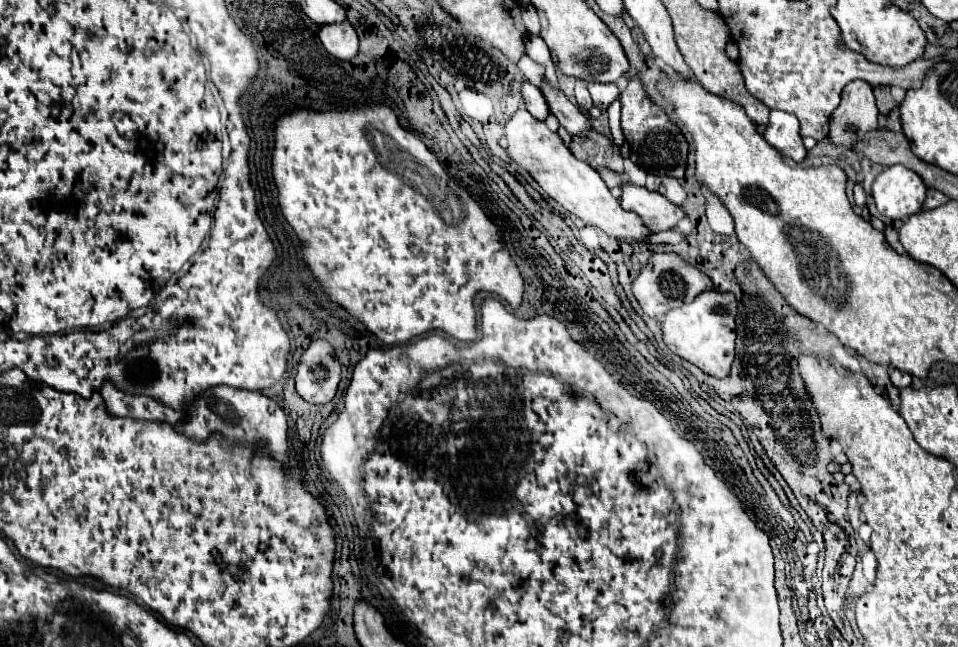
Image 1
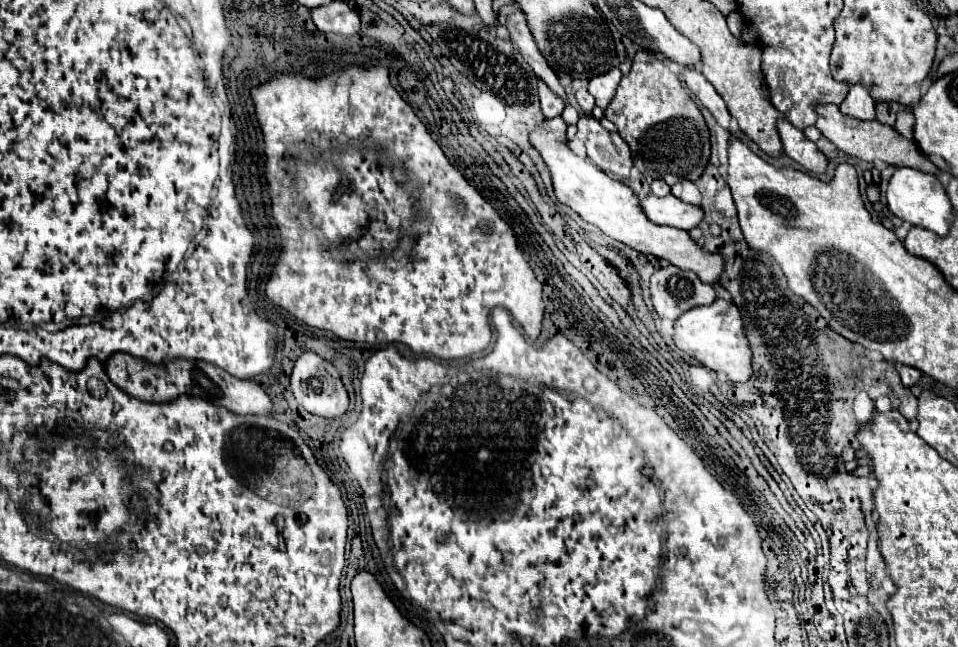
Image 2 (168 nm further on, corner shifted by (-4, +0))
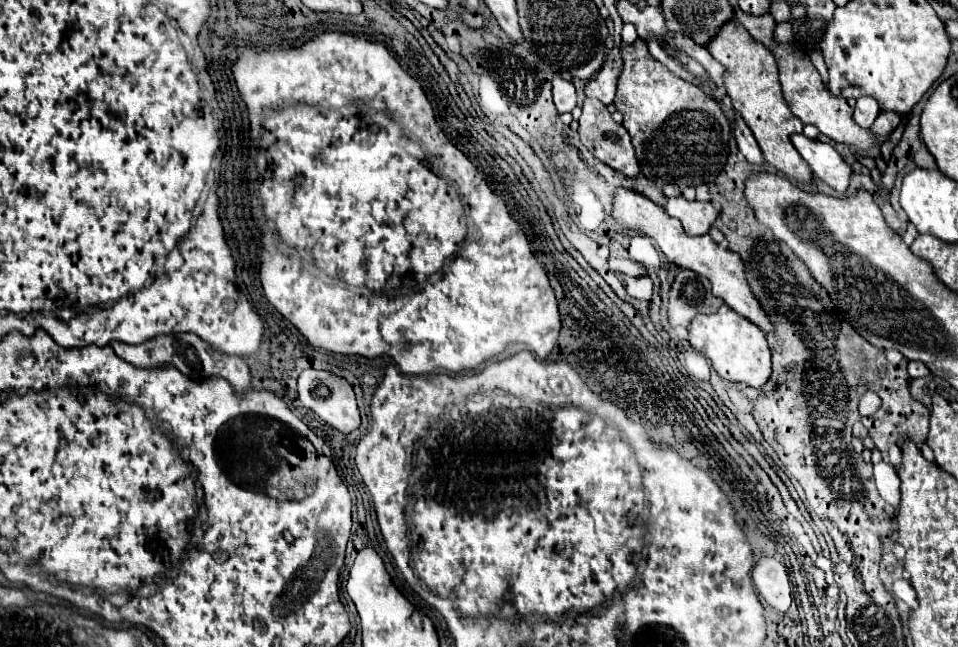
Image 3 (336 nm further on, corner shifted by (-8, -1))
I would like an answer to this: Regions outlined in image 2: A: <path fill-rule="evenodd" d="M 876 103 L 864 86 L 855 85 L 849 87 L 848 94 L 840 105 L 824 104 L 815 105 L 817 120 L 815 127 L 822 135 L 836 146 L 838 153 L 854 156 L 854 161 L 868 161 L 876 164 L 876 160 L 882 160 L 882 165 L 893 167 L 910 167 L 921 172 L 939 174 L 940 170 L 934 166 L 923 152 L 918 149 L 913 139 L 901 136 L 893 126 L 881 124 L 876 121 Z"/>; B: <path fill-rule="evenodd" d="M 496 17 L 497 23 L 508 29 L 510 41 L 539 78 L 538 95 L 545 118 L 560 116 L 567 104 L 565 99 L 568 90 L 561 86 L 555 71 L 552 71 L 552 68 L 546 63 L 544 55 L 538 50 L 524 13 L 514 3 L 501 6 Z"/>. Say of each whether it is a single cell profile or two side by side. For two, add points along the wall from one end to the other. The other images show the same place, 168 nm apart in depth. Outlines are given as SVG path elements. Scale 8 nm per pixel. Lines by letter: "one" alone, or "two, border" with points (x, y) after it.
A: two, border (839, 105), (838, 108), (846, 115), (863, 120), (875, 119)
B: two, border (539, 80), (542, 80), (564, 99)

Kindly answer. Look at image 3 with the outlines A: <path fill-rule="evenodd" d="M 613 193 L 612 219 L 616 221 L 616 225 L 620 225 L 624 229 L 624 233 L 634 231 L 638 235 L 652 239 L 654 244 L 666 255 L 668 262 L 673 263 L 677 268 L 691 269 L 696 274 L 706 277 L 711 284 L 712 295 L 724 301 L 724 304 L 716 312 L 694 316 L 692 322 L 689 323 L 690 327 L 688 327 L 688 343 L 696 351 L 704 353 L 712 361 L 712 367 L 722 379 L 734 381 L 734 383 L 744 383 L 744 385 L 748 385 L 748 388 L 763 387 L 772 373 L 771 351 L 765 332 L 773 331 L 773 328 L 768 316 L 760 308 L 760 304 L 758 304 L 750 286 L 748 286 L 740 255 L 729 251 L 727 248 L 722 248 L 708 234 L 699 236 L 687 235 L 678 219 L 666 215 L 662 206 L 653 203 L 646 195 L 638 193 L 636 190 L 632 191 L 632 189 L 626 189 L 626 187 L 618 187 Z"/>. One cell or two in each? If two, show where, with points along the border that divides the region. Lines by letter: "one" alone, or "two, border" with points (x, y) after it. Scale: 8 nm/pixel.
A: two, border (724, 304), (727, 304), (751, 320), (764, 332)

